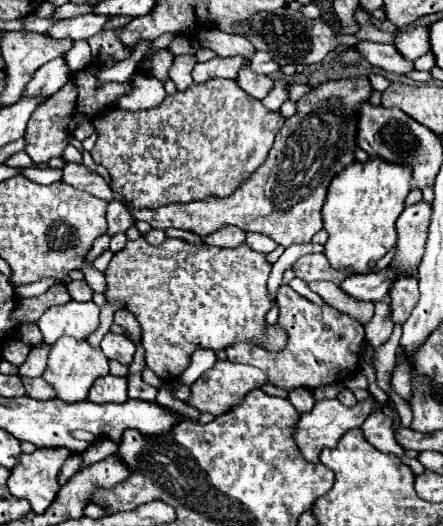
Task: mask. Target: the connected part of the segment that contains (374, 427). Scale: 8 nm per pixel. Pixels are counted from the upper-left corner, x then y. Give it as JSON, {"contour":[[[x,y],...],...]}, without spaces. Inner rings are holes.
{"contour":[[[372,412],[366,422],[360,426],[366,440],[378,448],[380,452],[386,452],[386,454],[396,454],[400,456],[400,459],[404,464],[408,464],[412,468],[416,475],[420,475],[424,472],[424,467],[417,459],[411,459],[405,456],[404,448],[400,448],[394,440],[394,430],[392,430],[392,420],[380,412]]]}

